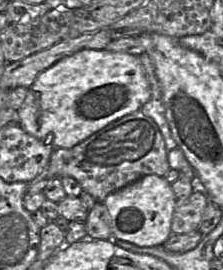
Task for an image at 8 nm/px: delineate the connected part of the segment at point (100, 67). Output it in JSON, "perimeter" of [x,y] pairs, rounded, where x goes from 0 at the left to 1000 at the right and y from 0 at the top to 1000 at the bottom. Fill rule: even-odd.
{"perimeter":[[[386,181],[354,189],[327,204],[287,211],[166,281],[152,307],[126,333],[126,348],[108,370],[103,389],[90,404],[76,407],[90,437],[85,463],[130,500],[175,515],[206,533],[233,537],[242,548],[309,552],[386,519],[413,496],[457,481],[480,463],[552,437],[556,430],[628,407],[628,400],[673,367],[673,356],[673,315],[650,278],[650,259],[641,252],[632,222],[619,207],[574,196],[502,193],[480,181]]]}

